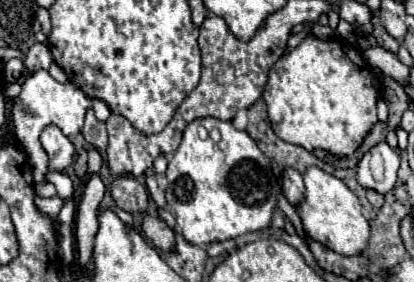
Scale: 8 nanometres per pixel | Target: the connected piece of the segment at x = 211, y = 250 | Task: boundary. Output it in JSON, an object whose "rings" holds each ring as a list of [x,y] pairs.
{"rings":[[[228,240],[220,243],[212,243],[206,248],[208,256],[215,257],[236,247],[235,240]]]}

